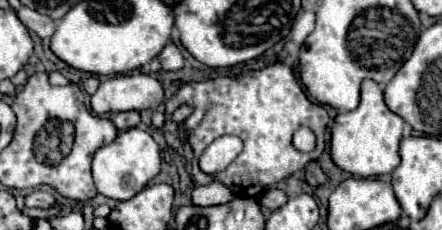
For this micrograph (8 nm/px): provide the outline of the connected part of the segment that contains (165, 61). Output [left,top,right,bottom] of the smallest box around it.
[159,42,185,70]

